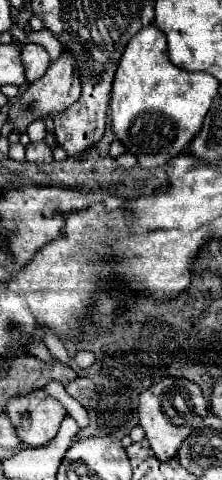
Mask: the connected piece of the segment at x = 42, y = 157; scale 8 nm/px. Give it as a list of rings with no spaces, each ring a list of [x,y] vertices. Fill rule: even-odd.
[[[45,141],[29,143],[25,147],[25,155],[27,155],[27,161],[31,163],[51,163],[53,161],[53,151],[51,147],[45,145]]]

